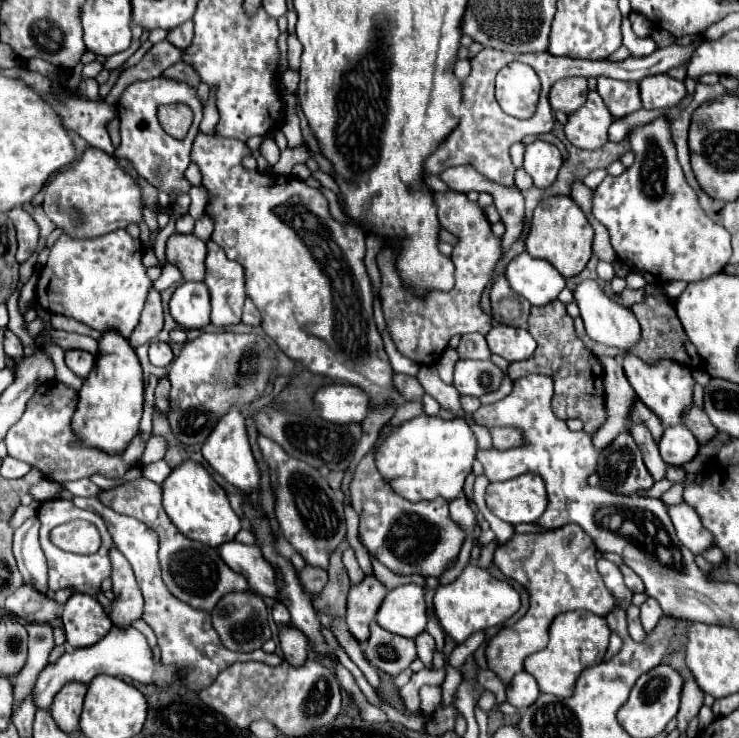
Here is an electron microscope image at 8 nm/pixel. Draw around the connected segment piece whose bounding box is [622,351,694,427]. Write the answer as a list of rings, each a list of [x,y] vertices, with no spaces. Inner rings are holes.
[[[632,351],[624,353],[622,367],[624,367],[626,379],[638,393],[640,401],[660,417],[662,425],[672,427],[682,423],[682,411],[686,411],[686,403],[692,403],[692,387],[694,387],[694,379],[688,367],[680,367],[670,359],[658,359],[658,363],[646,363]]]

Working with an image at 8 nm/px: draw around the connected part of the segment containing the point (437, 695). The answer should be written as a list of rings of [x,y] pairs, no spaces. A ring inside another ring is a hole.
[[[425,685],[420,689],[419,696],[420,709],[428,716],[432,716],[442,702],[441,688]]]

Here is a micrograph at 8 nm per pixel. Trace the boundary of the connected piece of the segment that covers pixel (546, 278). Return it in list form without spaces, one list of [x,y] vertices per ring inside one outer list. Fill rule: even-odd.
[[[526,251],[508,263],[506,277],[510,287],[532,305],[550,303],[566,287],[564,277],[546,259],[534,259]]]

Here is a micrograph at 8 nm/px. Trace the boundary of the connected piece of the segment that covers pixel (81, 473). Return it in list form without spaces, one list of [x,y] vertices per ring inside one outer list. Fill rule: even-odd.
[[[52,381],[52,383],[40,385],[38,391],[32,395],[30,403],[26,405],[22,419],[10,427],[4,439],[8,447],[8,455],[16,459],[24,459],[32,467],[40,469],[50,481],[52,479],[54,481],[74,481],[74,479],[90,477],[94,473],[100,473],[112,479],[122,477],[130,467],[136,465],[138,457],[144,451],[144,443],[136,435],[122,455],[106,455],[104,451],[88,449],[88,447],[70,447],[70,443],[76,441],[74,433],[70,431],[70,419],[74,415],[72,411],[76,407],[76,401],[78,397],[68,387],[62,387],[62,383]]]

